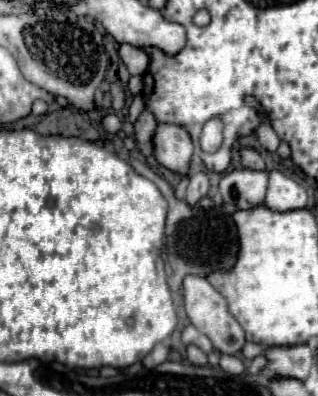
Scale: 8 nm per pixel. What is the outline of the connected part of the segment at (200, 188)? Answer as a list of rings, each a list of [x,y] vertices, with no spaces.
[[[206,173],[192,175],[190,185],[188,185],[188,191],[186,191],[186,201],[188,203],[198,203],[204,195],[208,195],[208,187],[210,187],[210,183],[208,183]]]

